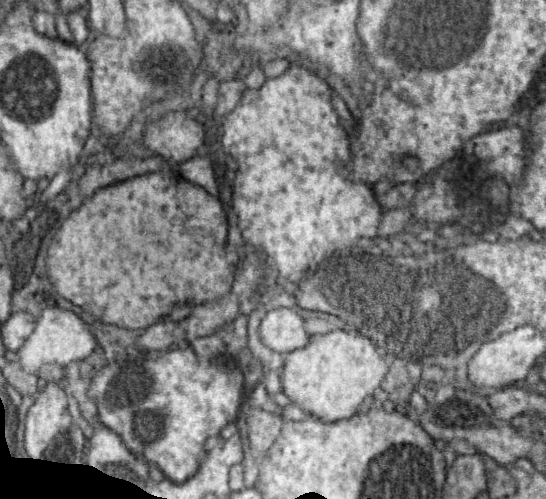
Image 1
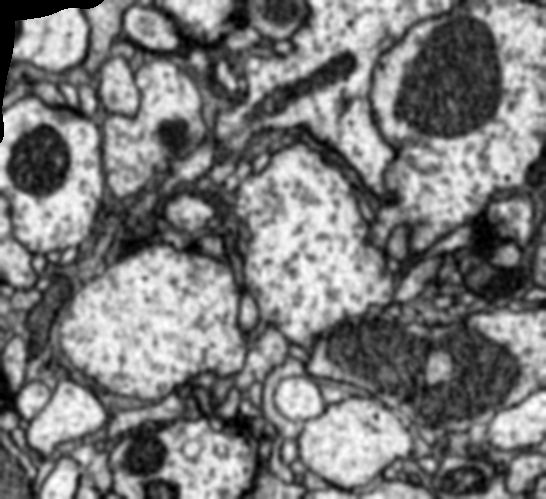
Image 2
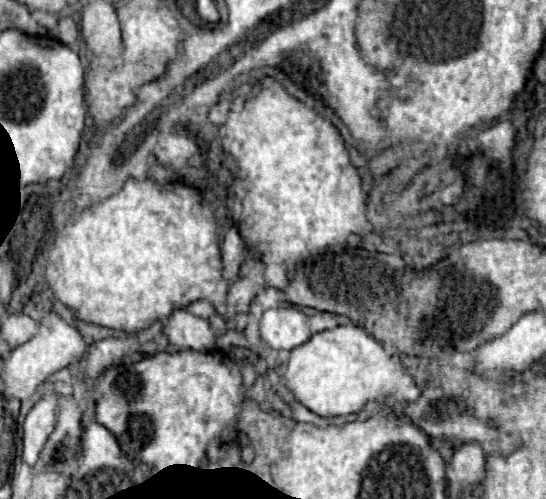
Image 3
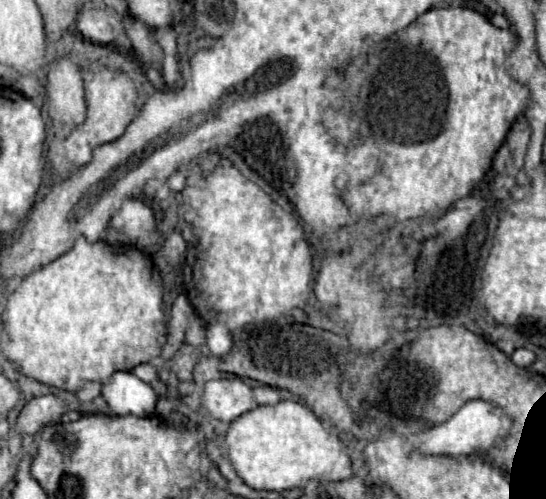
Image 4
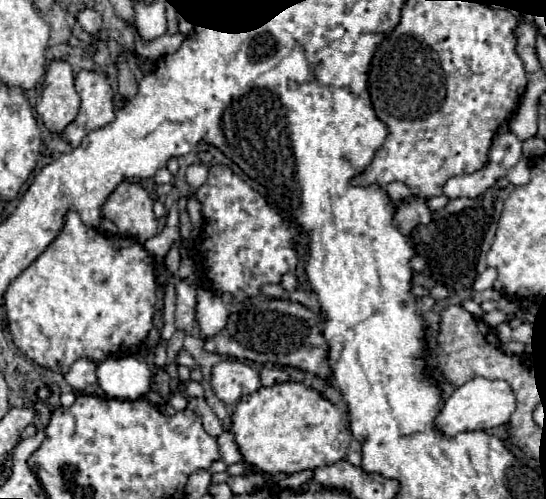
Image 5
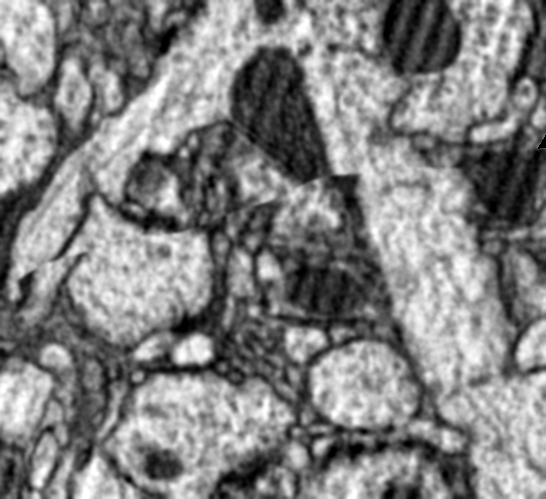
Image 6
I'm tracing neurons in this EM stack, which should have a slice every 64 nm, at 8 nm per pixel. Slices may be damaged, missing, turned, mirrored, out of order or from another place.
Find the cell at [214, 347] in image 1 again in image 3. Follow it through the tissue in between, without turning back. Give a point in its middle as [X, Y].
[219, 325]

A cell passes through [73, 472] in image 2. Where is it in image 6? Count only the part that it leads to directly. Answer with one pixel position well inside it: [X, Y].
[44, 460]

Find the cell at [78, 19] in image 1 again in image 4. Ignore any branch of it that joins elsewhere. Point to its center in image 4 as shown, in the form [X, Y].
[27, 87]

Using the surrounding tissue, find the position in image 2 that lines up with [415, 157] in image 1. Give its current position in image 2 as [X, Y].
[426, 225]

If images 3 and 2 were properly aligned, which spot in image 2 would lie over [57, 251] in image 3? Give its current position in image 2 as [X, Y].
[74, 320]

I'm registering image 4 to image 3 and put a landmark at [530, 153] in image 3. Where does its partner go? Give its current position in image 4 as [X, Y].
[483, 243]

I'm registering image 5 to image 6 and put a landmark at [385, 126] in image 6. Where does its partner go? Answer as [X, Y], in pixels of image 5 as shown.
[366, 170]

